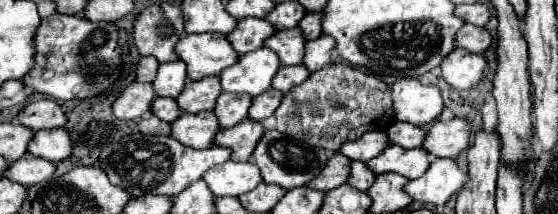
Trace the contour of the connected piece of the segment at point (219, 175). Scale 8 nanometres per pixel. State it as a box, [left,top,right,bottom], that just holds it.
[204,162,262,196]

